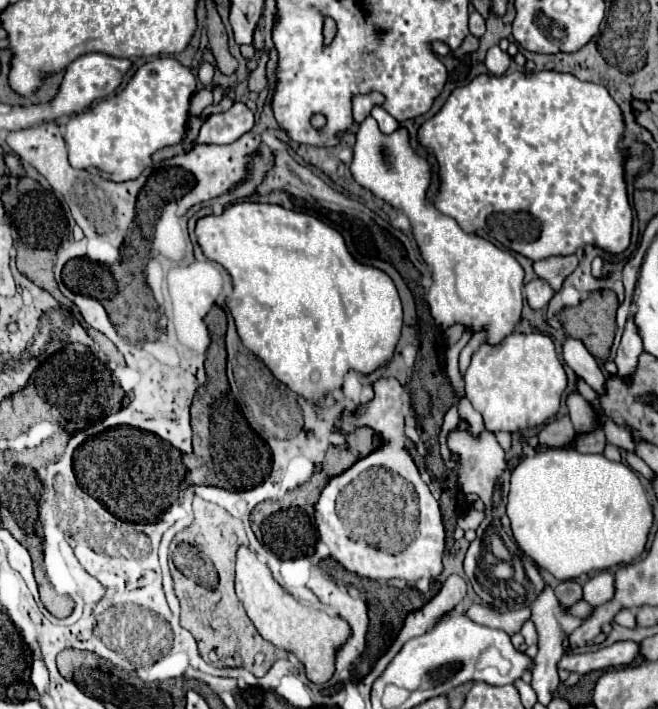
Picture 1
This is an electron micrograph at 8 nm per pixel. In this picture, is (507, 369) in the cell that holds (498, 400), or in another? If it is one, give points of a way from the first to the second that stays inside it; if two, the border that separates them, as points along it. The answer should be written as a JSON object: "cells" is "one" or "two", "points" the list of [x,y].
{"cells":"one","points":[[505,385]]}

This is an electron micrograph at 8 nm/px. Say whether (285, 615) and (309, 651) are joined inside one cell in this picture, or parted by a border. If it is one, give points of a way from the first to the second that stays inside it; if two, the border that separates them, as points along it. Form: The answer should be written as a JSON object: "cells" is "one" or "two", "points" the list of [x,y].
{"cells":"one","points":[[292,632]]}

